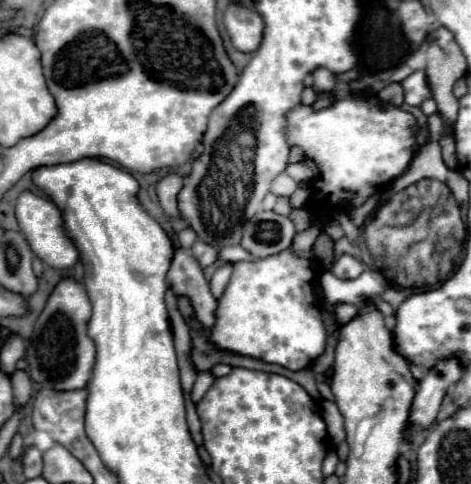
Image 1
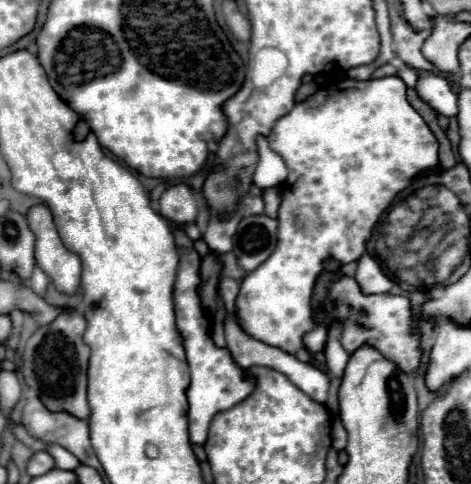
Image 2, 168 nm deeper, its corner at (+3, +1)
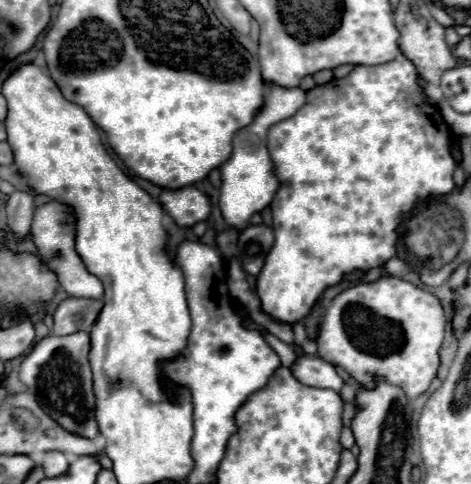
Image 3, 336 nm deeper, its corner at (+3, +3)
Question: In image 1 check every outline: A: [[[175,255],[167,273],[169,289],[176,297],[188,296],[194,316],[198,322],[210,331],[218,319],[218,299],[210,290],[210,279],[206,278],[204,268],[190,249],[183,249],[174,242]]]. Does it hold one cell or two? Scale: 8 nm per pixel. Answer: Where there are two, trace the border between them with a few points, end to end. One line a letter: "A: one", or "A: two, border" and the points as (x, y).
A: one

